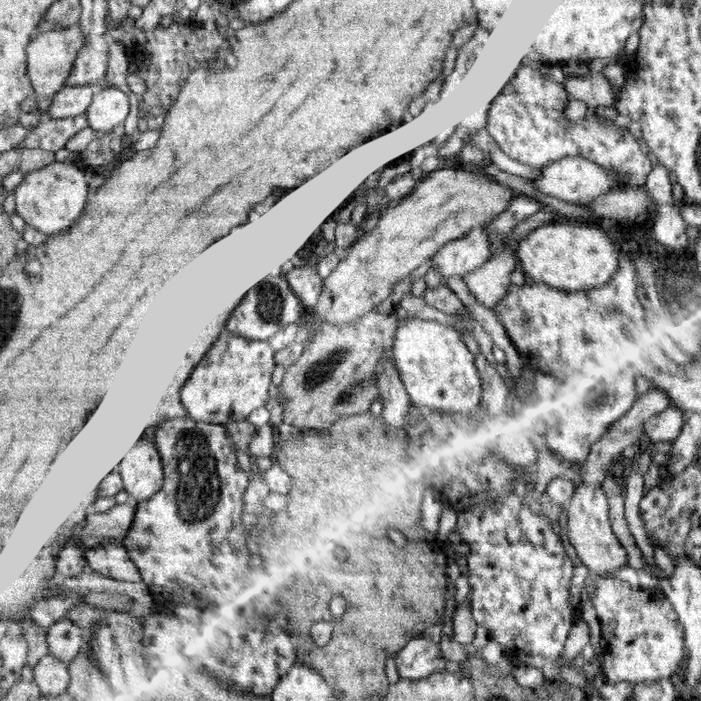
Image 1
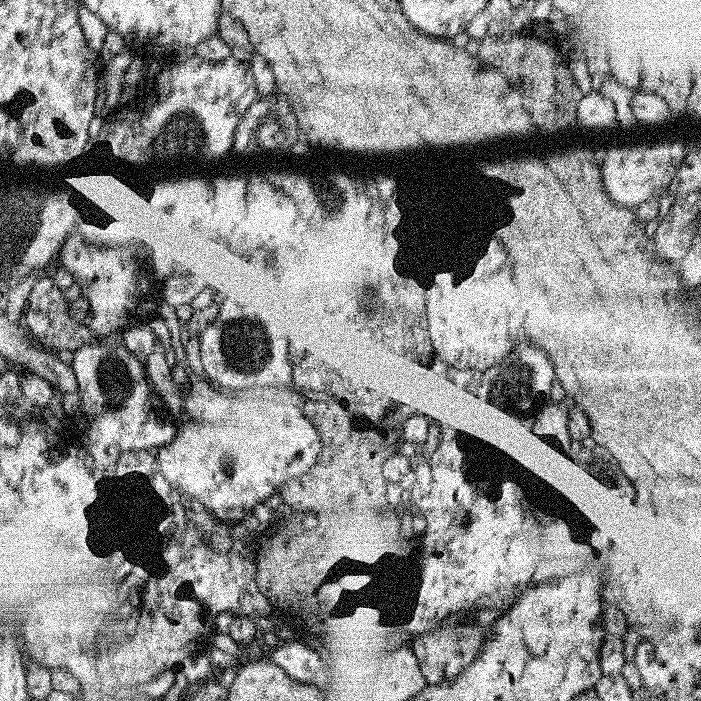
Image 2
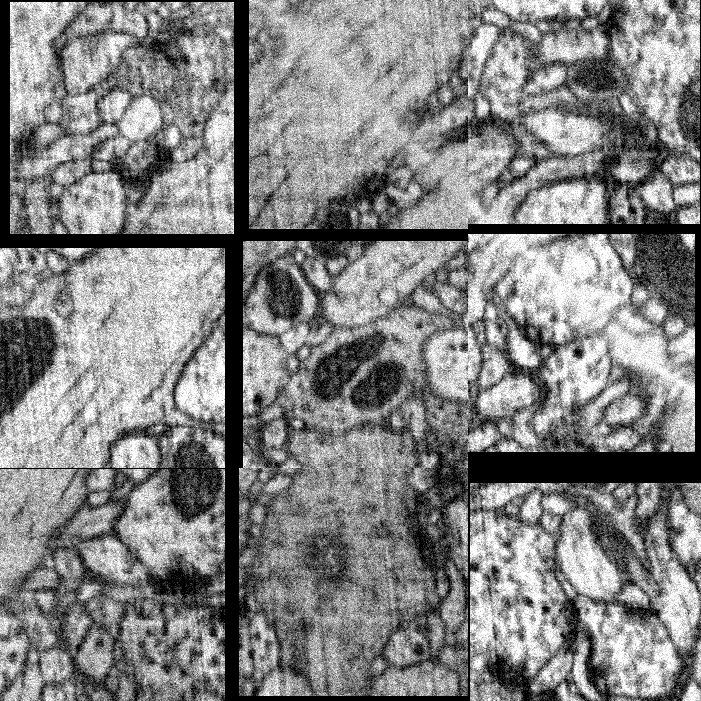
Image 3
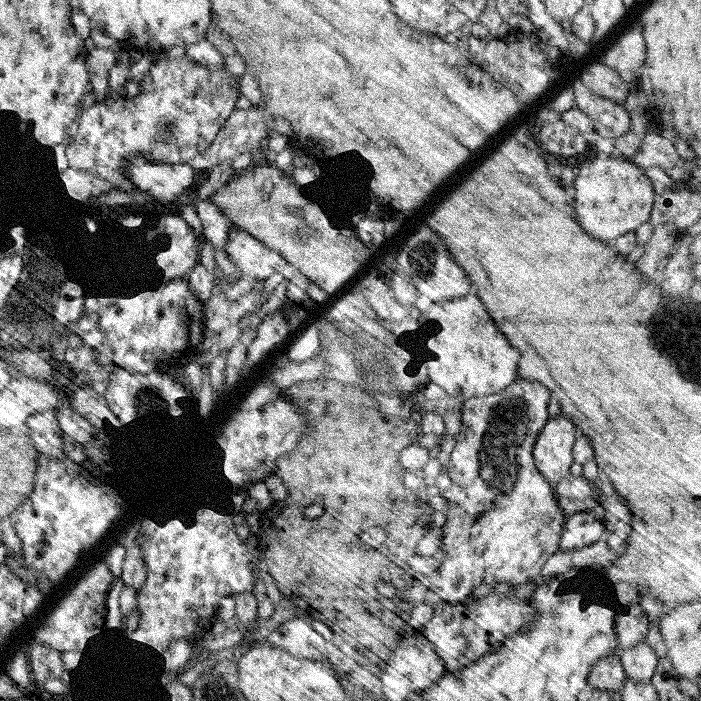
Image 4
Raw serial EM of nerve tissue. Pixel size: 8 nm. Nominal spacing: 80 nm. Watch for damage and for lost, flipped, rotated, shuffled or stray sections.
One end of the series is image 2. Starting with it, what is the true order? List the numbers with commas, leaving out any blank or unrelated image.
2, 4, 1, 3

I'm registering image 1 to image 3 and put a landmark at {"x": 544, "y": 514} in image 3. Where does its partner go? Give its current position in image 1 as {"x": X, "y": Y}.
{"x": 559, "y": 499}

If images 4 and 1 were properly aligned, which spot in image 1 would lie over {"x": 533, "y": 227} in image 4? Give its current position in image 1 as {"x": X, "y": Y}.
{"x": 126, "y": 230}

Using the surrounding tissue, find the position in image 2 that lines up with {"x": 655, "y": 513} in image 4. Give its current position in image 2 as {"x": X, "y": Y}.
{"x": 656, "y": 494}

